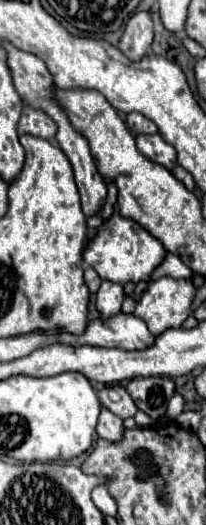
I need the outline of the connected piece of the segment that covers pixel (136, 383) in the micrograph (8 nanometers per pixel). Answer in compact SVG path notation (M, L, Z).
M134 378L126 384L126 390L138 406L138 410L146 412L154 422L168 422L168 402L176 394L176 384L170 378Z

